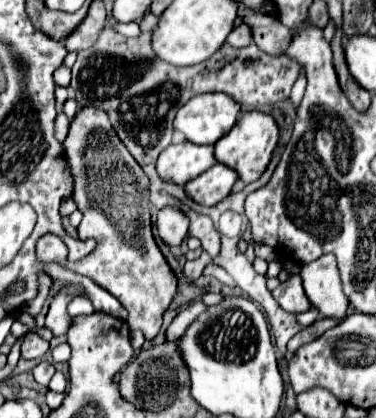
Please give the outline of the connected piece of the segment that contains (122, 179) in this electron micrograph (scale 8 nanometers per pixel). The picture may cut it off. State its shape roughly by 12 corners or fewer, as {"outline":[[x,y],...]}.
{"outline":[[86,106],[62,146],[98,248],[40,260],[92,278],[146,340],[178,280],[152,236],[148,176]]}

